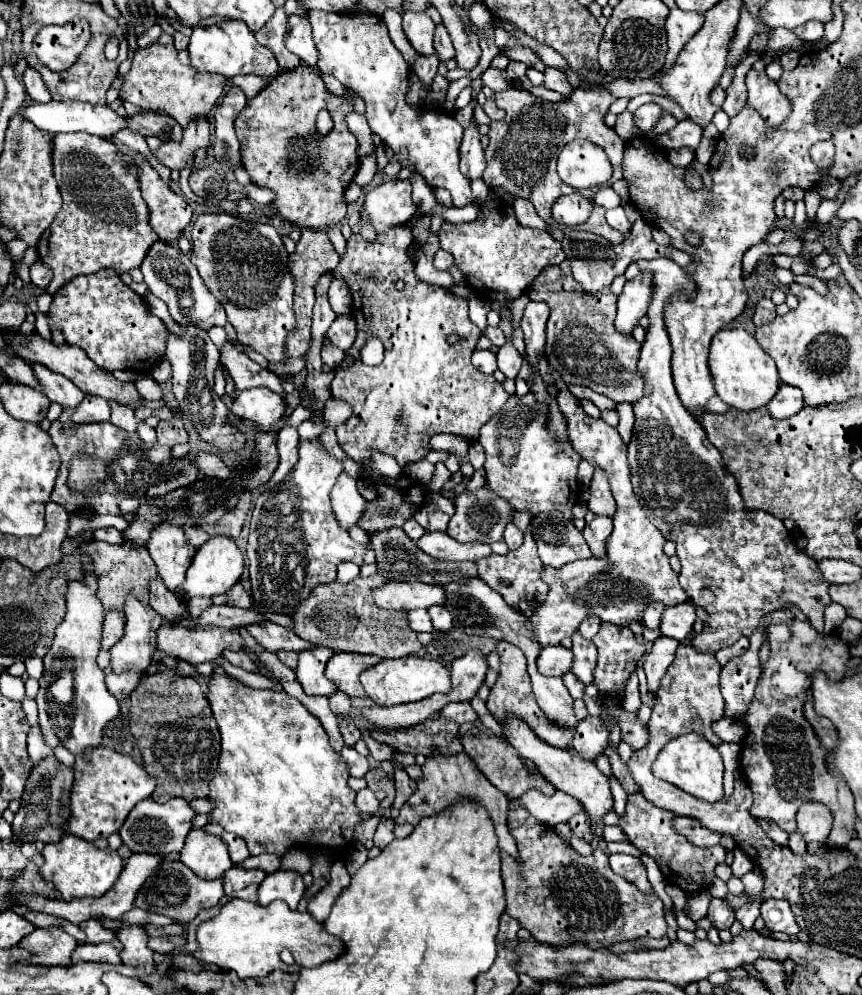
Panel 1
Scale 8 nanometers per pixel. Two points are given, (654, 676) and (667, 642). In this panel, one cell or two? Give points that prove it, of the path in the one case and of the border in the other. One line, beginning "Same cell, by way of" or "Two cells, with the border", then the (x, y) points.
Same cell, by way of (659, 659)

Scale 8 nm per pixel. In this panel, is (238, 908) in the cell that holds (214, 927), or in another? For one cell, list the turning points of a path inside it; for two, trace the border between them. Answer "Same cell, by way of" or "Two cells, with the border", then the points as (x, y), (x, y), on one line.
Same cell, by way of (225, 917)

